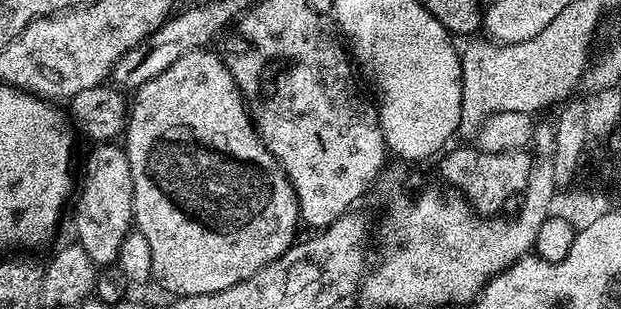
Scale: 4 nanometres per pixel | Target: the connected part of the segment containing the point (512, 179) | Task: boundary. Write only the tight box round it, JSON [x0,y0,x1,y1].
[440,146,534,216]

